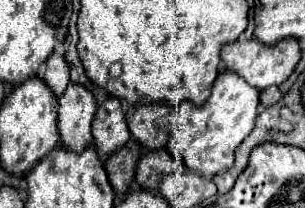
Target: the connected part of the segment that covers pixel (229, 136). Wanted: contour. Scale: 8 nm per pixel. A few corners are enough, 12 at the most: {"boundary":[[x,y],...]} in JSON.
{"boundary":[[217,75],[203,105],[173,111],[167,149],[205,177],[253,131],[259,89]]}

